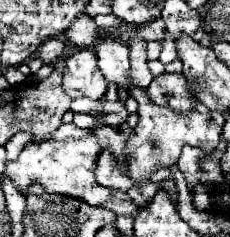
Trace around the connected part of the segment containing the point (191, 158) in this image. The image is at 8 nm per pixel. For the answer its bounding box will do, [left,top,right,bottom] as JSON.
[179,145,205,189]

